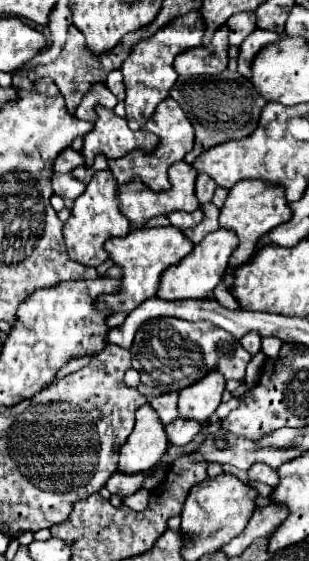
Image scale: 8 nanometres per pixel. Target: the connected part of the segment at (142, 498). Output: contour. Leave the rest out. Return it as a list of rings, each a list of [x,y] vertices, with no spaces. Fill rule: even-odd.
[[[140,488],[136,494],[132,494],[132,496],[126,496],[126,498],[124,498],[124,504],[126,504],[126,506],[130,506],[132,510],[140,512],[140,510],[144,510],[144,508],[148,506],[148,498],[150,498],[148,490]]]

